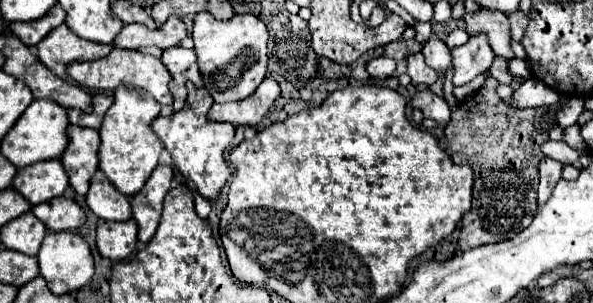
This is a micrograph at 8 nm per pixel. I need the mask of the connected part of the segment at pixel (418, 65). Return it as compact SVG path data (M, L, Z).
M421 53L409 55L409 59L407 59L407 73L411 75L413 85L419 85L419 83L433 85L433 83L437 81L437 73L435 73L431 67L425 65Z

